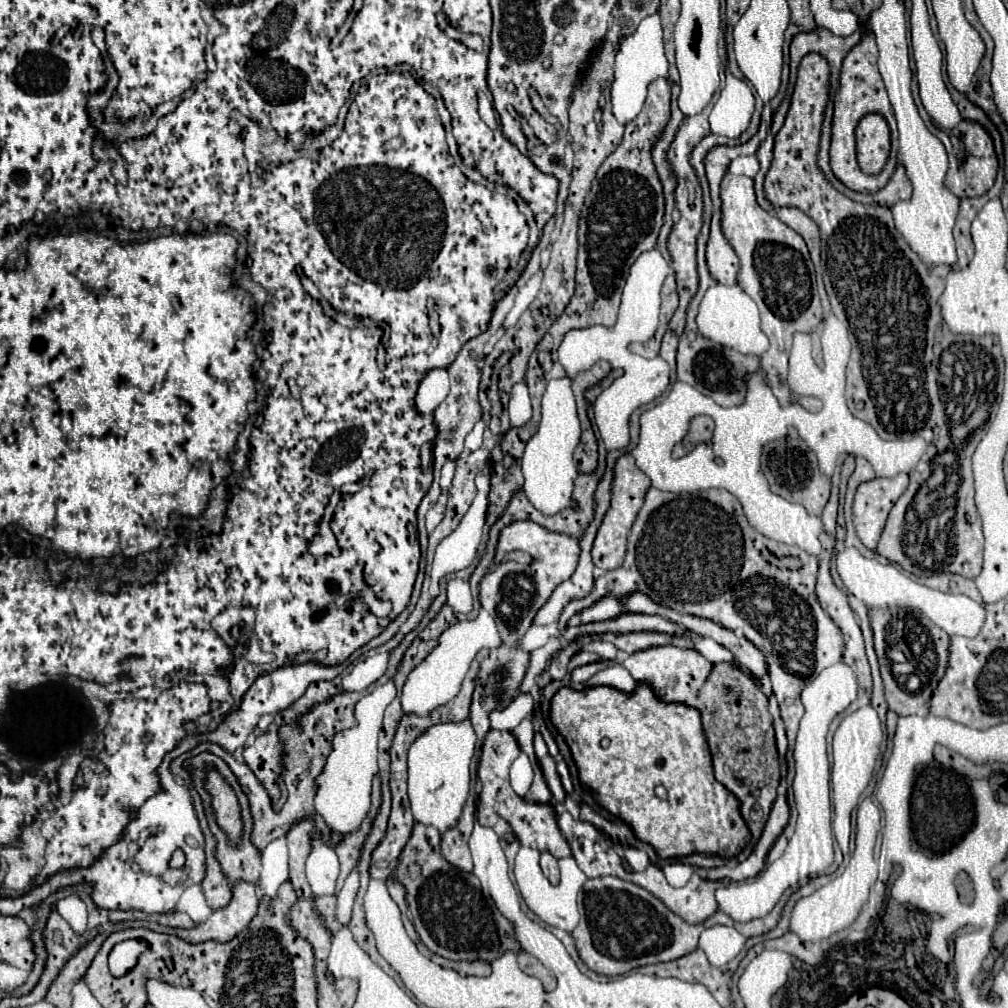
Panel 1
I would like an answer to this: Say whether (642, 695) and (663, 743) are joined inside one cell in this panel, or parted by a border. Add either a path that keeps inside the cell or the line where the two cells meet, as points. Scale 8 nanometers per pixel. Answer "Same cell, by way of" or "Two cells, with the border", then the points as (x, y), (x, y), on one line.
Same cell, by way of (652, 719)

